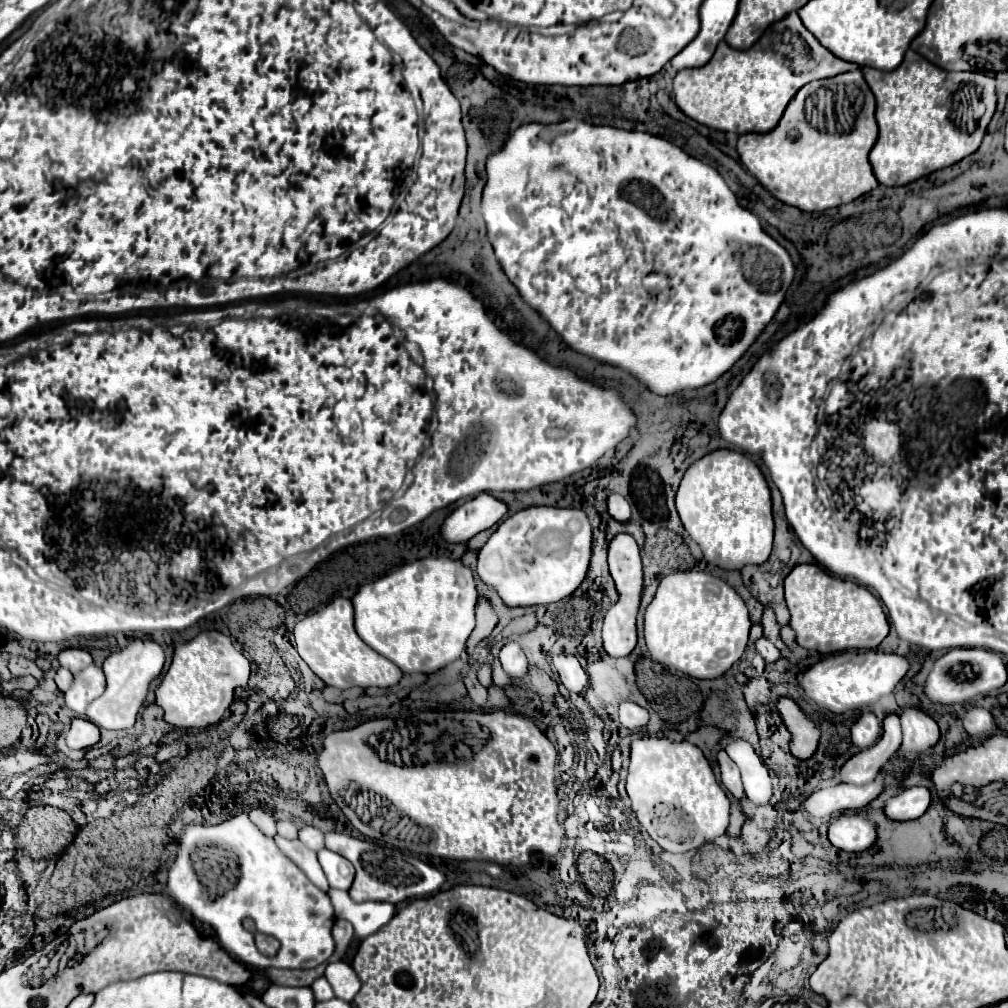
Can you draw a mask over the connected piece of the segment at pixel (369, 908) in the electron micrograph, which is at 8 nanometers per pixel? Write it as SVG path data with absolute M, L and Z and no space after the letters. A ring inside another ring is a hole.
M330 889L328 895L336 909L336 917L350 921L354 925L354 935L360 941L384 927L396 911L396 907L390 903L354 903L346 891L338 889Z

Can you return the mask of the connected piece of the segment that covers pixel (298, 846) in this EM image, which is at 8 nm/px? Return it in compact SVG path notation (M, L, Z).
M274 837L274 841L278 843L278 847L306 873L306 877L316 885L320 887L322 891L328 891L328 881L326 881L326 875L316 859L316 853L312 849L306 849L300 841L290 841L290 839L284 839L284 837Z

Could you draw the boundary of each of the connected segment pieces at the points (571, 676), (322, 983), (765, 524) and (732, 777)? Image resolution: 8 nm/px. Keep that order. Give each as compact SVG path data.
M552 655L552 665L558 669L558 675L568 691L582 693L588 687L588 675L576 655Z
M326 977L316 979L310 987L314 989L314 999L316 999L316 1001L326 1001L326 999L332 999L332 997L334 997L334 991L332 991L330 983L326 981Z
M716 449L696 459L682 477L676 507L684 529L700 545L704 559L722 569L760 565L772 551L772 497L760 467L744 453Z
M724 749L718 751L718 765L720 765L720 779L724 783L724 787L736 797L742 799L744 797L744 789L742 789L742 781L740 781L740 771L734 765L734 761L726 755Z

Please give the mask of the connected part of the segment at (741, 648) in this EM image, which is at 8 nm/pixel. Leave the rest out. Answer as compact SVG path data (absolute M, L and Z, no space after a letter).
M696 569L666 575L644 615L644 637L652 659L696 679L724 675L744 655L750 627L742 597L720 577Z

